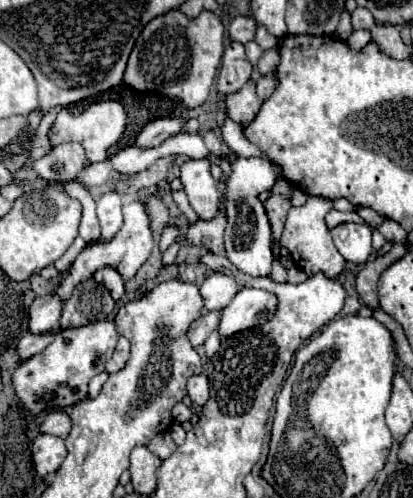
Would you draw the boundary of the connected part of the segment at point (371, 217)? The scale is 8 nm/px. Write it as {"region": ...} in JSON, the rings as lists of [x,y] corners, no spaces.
{"region":[[[363,206],[357,208],[357,214],[359,214],[359,216],[361,216],[361,218],[371,226],[371,228],[377,228],[377,226],[385,220],[385,218],[379,216],[375,210],[371,210],[371,208],[363,208]]]}

